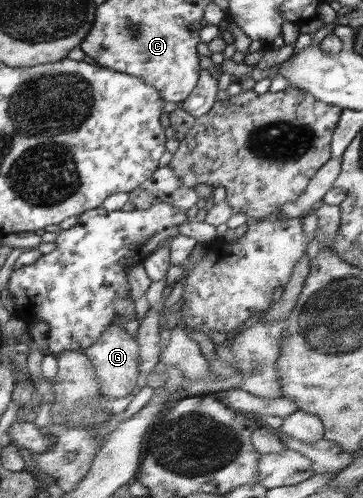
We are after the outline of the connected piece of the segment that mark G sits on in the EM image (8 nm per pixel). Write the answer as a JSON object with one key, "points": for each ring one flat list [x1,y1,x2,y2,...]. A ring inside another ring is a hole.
{"points":[[114,324,104,330,98,341,90,345,89,349,84,350,84,353,93,361,98,385,100,385,104,397,126,397,132,393,132,389,136,387,138,369,140,369,140,356,138,356,140,344,136,340,136,335,130,335,130,333,126,333,126,329]]}

